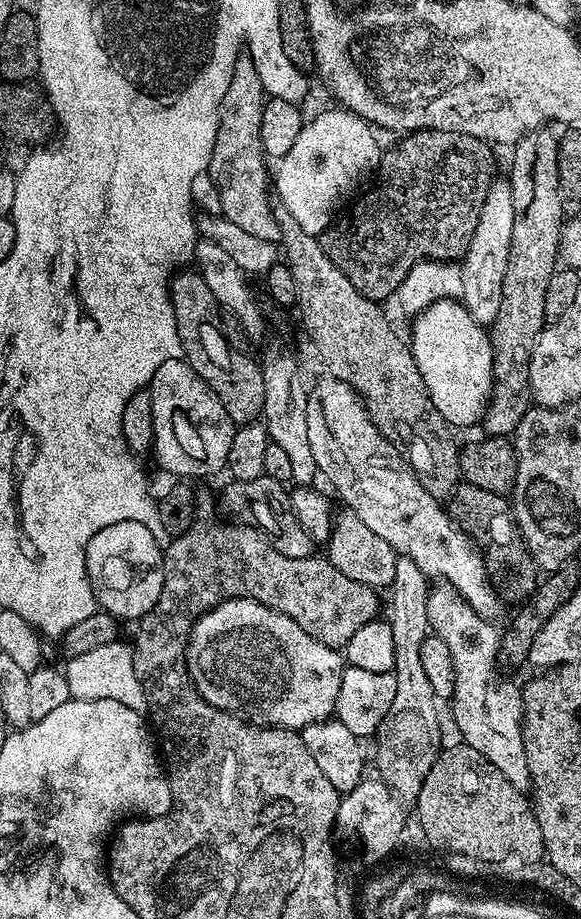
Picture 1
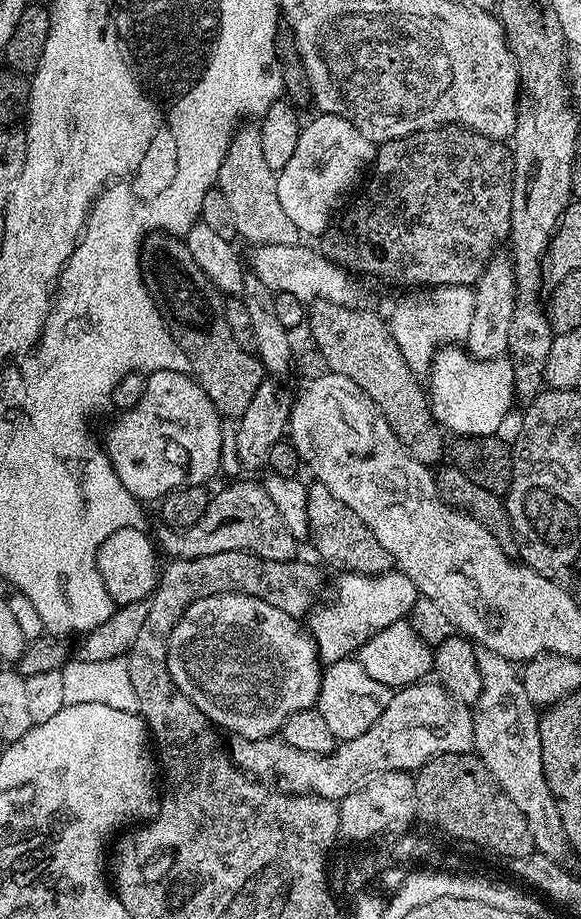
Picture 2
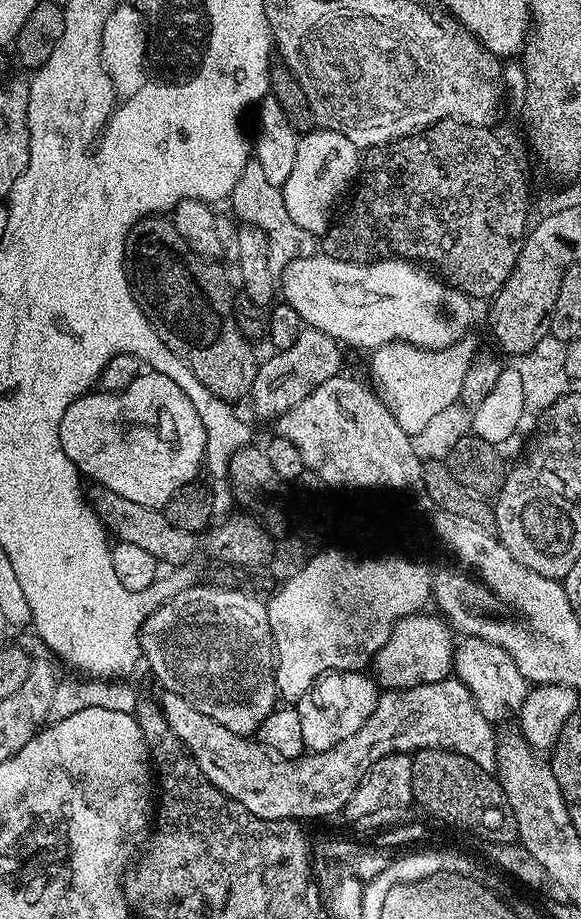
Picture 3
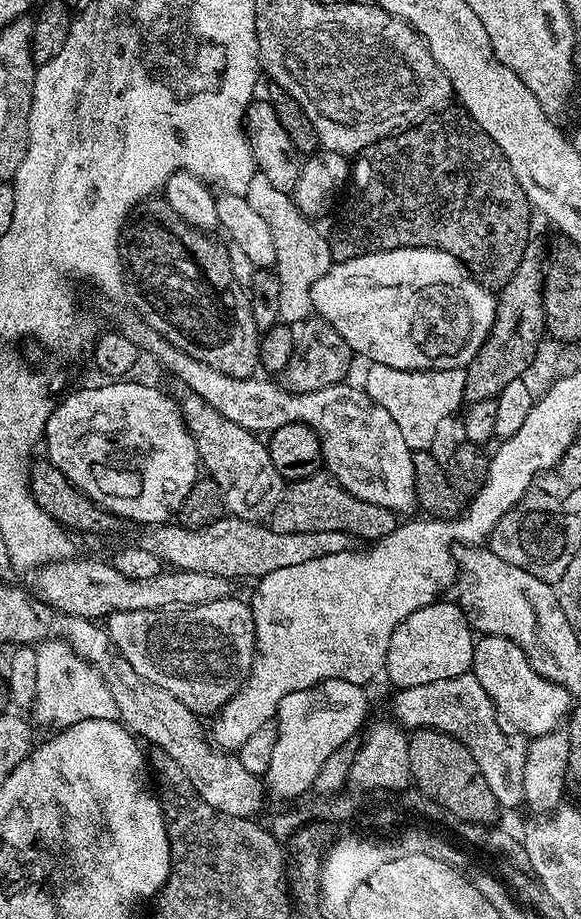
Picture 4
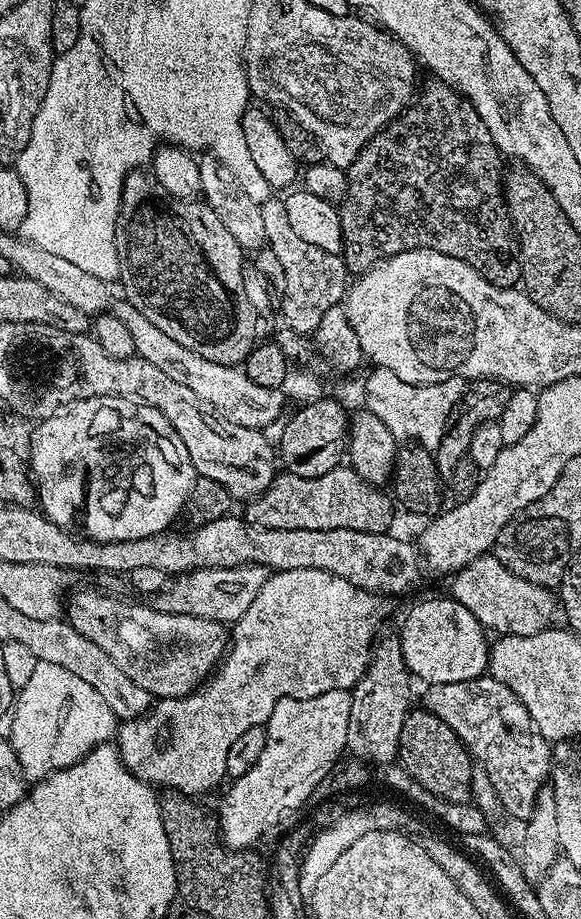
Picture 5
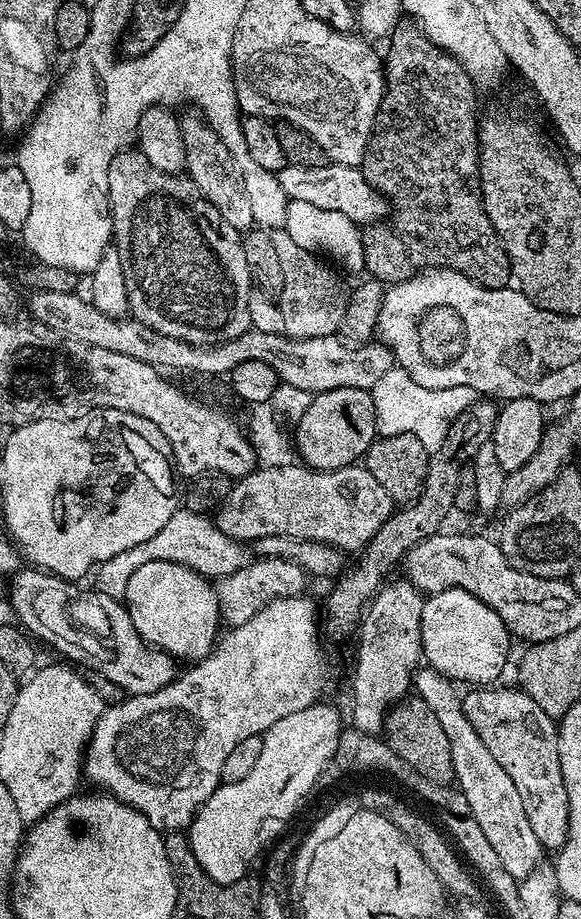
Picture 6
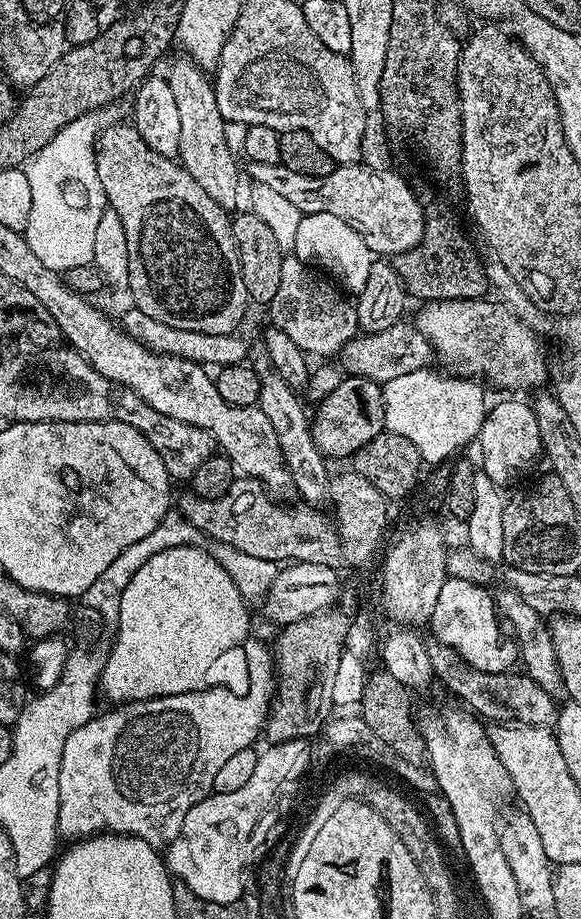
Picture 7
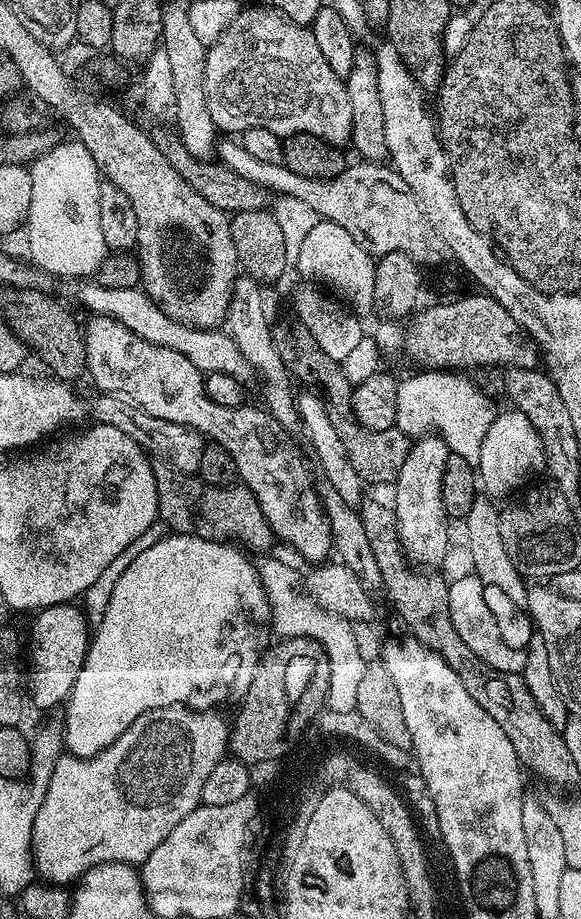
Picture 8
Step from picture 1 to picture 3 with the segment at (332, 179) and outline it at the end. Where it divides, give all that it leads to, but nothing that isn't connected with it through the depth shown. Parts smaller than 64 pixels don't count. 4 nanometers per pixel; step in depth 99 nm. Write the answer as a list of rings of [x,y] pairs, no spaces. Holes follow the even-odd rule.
[[[317,127],[301,135],[298,158],[294,161],[294,171],[286,178],[283,186],[286,210],[302,230],[320,238],[333,222],[334,213],[341,203],[343,192],[353,187],[362,171],[362,152],[346,134],[334,129]]]

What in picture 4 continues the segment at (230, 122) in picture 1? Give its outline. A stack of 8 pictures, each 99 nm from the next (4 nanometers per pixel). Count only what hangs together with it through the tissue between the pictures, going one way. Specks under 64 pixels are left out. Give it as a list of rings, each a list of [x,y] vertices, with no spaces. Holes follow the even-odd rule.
[[[257,172],[250,182],[247,198],[251,208],[270,225],[274,233],[274,254],[276,255],[275,274],[280,282],[280,318],[289,326],[303,325],[309,316],[313,315],[312,287],[322,274],[332,269],[334,263],[332,251],[328,245],[328,236],[320,233],[315,228],[313,221],[298,210],[295,200],[291,195],[282,190],[277,190],[266,174]]]

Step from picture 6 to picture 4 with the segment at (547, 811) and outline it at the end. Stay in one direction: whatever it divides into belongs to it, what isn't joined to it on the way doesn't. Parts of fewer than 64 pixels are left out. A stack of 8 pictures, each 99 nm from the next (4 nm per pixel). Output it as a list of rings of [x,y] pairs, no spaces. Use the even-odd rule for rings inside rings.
[[[471,674],[458,678],[442,678],[442,682],[426,682],[426,686],[401,688],[392,700],[392,712],[397,724],[408,730],[434,728],[445,732],[470,750],[482,778],[486,778],[501,809],[516,808],[524,801],[524,767],[529,737],[507,720],[482,690],[482,682]]]

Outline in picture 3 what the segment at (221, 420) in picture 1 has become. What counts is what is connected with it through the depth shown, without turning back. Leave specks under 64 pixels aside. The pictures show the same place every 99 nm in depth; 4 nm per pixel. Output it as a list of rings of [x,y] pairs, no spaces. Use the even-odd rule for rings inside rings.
[[[144,370],[121,392],[93,390],[79,396],[62,414],[60,449],[74,462],[81,477],[98,482],[99,487],[114,490],[138,506],[163,509],[182,486],[193,483],[205,463],[208,450],[208,430],[194,402],[186,398],[186,390],[178,386],[175,375],[164,370]]]

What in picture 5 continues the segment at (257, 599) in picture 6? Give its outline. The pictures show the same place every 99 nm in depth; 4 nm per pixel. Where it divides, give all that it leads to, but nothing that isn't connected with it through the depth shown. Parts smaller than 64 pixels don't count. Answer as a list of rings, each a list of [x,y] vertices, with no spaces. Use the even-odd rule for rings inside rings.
[[[257,564],[229,568],[194,568],[169,579],[164,587],[155,593],[154,607],[159,612],[201,616],[231,626],[242,618],[242,614],[246,614],[246,610],[250,610],[254,598],[258,598],[258,590],[262,590],[269,575],[269,569]]]

